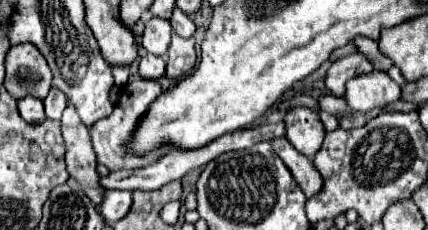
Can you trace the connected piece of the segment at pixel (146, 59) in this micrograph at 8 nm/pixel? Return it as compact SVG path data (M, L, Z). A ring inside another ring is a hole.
M145 54L139 60L139 74L143 78L151 78L157 80L165 74L165 60L161 56L153 56L153 54Z

